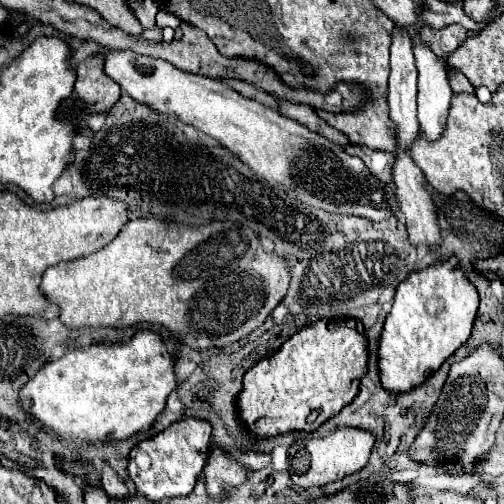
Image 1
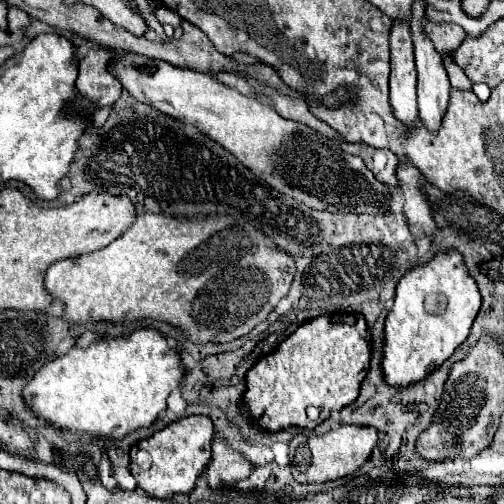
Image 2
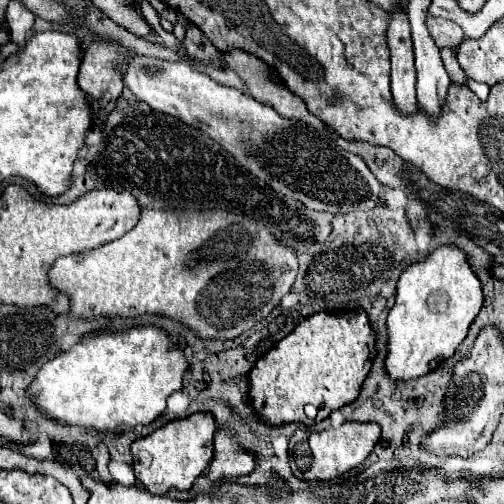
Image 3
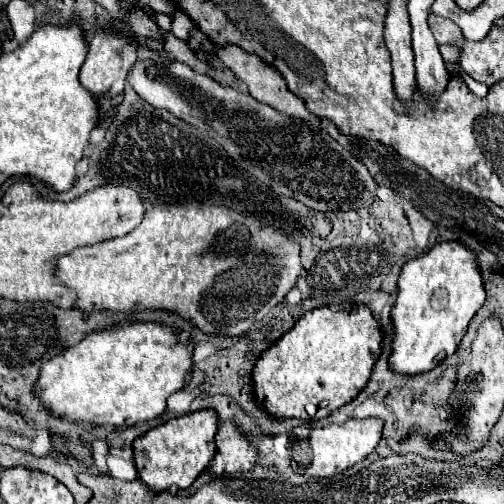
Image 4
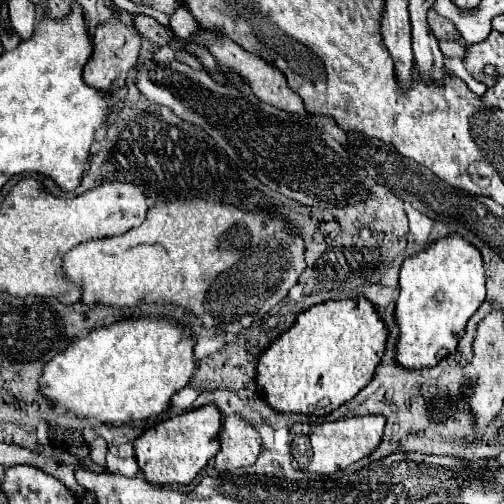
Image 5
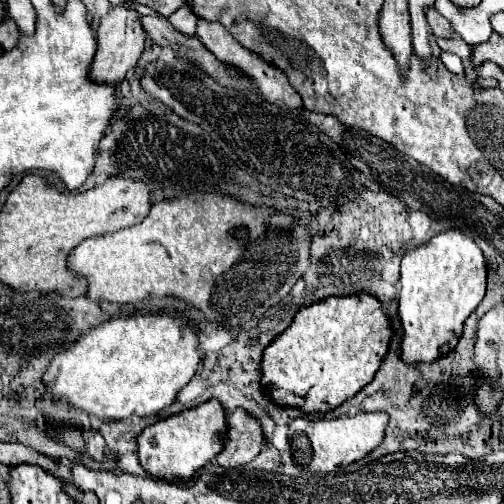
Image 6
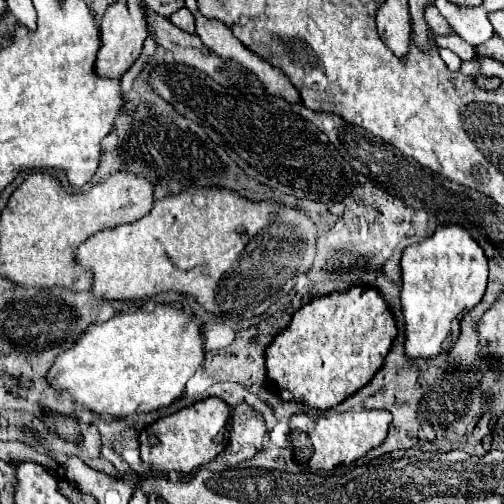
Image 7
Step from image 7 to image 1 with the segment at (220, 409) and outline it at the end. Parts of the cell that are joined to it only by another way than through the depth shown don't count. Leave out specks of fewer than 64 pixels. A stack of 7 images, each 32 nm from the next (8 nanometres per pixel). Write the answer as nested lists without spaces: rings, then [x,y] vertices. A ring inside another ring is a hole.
[[[186,418],[174,422],[164,432],[132,448],[128,456],[128,476],[134,482],[136,492],[140,492],[150,502],[160,502],[162,498],[188,496],[202,474],[206,462],[204,450],[208,450],[210,446],[210,432],[212,428],[208,422]]]

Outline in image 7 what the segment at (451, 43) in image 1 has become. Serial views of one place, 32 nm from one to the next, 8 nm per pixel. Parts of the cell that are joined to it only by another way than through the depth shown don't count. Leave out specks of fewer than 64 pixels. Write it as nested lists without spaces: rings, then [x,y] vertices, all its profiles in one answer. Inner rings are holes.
[[[430,4],[430,8],[424,12],[424,18],[426,18],[430,30],[434,32],[434,36],[448,36],[448,34],[452,34],[452,28],[448,26],[448,22],[444,20],[444,16],[438,12],[438,8],[434,4]]]

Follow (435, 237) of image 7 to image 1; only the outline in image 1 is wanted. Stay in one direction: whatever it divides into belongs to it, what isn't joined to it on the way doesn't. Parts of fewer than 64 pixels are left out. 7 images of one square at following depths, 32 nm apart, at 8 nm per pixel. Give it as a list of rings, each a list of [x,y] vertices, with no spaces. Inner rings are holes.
[[[456,258],[414,272],[394,296],[390,314],[378,344],[380,384],[392,394],[404,394],[420,386],[470,338],[478,310],[478,292],[466,280]]]

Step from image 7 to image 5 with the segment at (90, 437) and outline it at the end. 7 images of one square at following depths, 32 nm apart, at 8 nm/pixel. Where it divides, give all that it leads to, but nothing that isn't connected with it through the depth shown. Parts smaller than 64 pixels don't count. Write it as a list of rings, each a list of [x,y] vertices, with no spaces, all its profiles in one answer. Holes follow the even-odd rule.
[[[104,438],[90,440],[90,456],[94,464],[98,464],[102,470],[106,470],[106,454],[108,454],[108,444]]]

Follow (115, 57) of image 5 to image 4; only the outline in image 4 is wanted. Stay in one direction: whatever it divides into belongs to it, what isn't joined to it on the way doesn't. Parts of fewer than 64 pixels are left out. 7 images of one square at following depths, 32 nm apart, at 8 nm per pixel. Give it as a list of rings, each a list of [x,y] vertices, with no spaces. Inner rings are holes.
[[[98,30],[94,40],[88,46],[86,60],[80,68],[80,84],[98,98],[114,98],[122,94],[126,86],[126,74],[136,60],[136,46],[126,44],[120,34],[112,34],[106,30]]]

